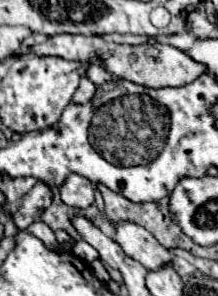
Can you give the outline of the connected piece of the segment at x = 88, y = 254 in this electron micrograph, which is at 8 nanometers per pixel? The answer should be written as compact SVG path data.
M79 241L79 243L73 247L73 253L75 253L79 259L87 261L87 263L91 263L93 259L97 259L97 251L95 251L89 243L85 243L85 241Z

